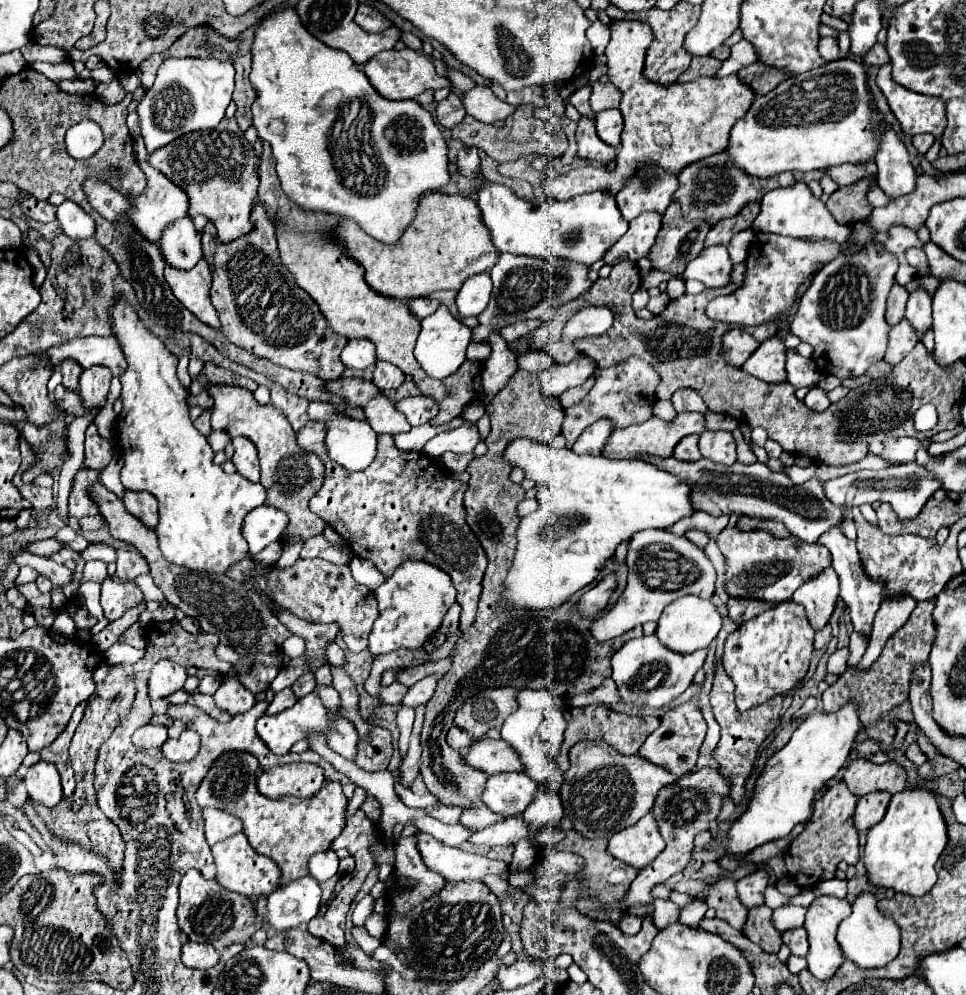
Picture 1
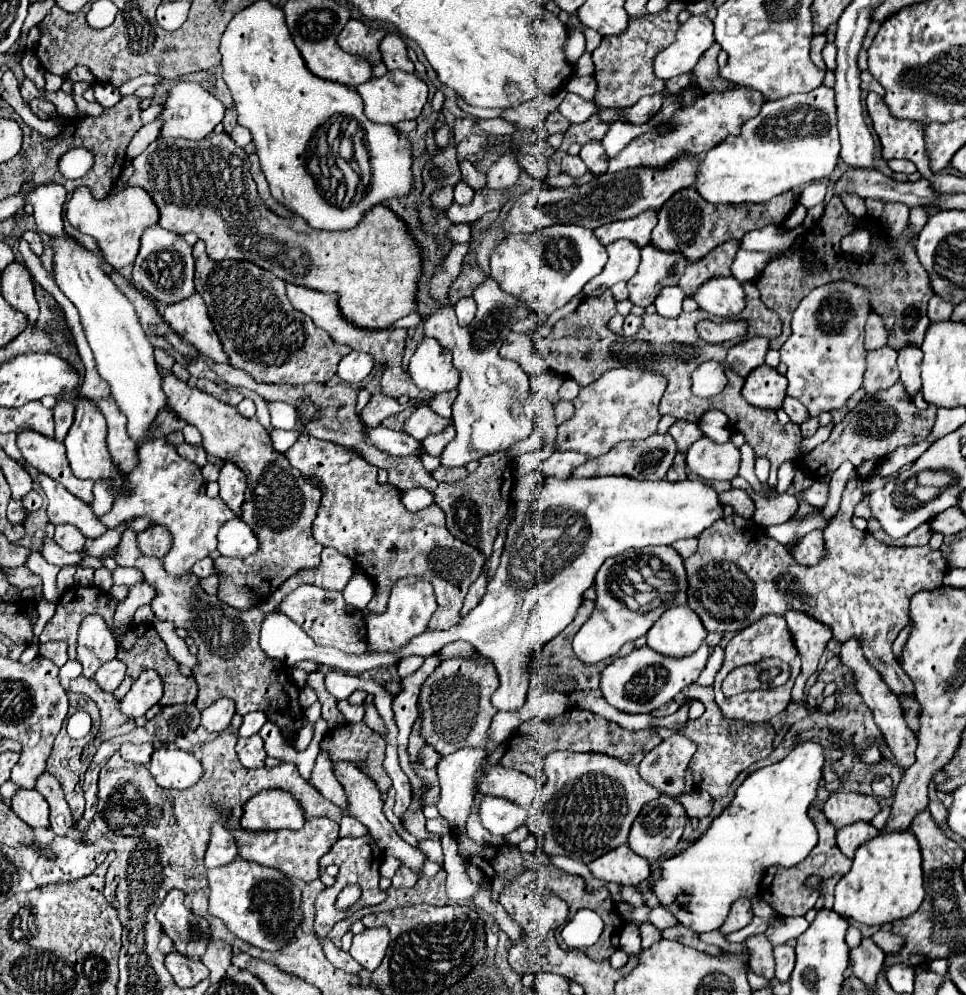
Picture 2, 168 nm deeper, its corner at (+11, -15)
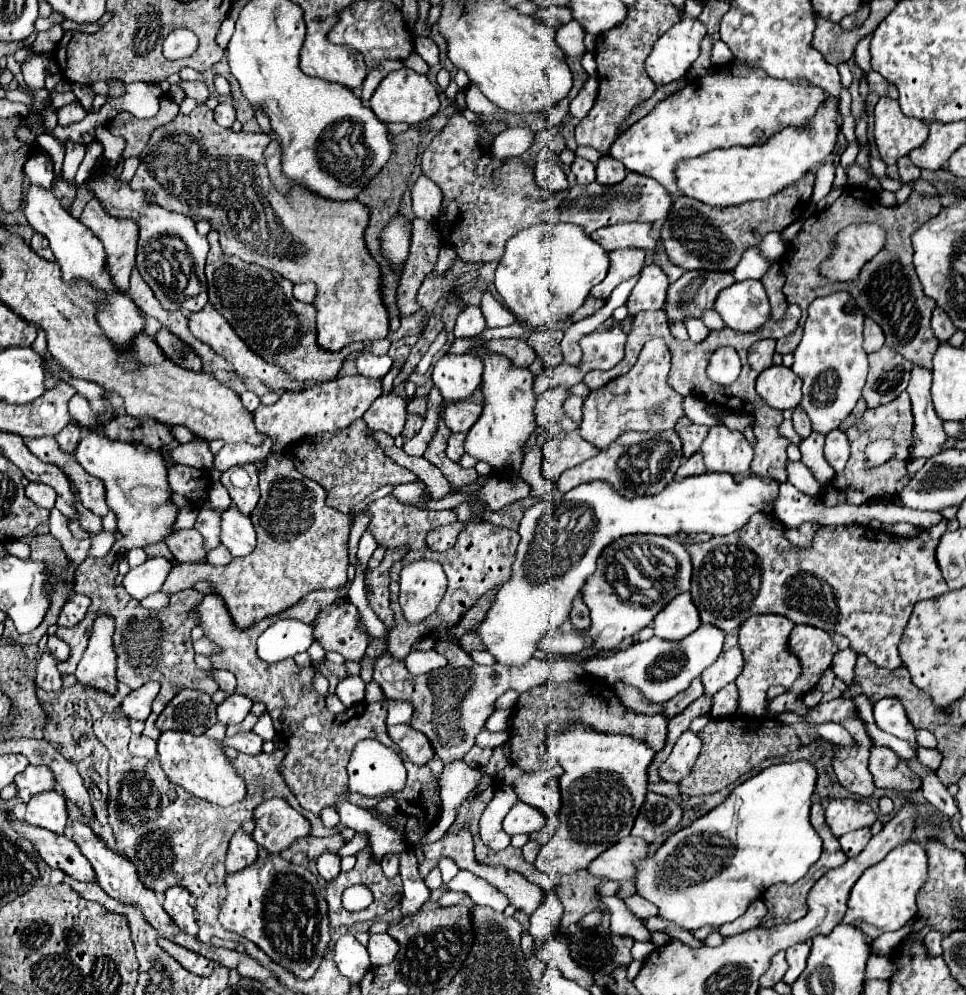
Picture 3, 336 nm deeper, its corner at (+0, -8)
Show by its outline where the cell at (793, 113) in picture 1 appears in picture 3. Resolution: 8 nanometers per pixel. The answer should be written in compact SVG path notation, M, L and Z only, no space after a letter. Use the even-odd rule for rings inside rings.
M826 93L824 105L820 105L820 109L816 111L814 121L808 121L808 125L802 125L800 129L788 127L788 129L782 129L780 133L774 133L772 137L768 137L766 143L760 143L760 145L714 149L712 153L704 153L700 157L682 161L676 169L678 191L682 195L694 197L712 207L730 207L730 205L740 205L754 199L768 199L780 193L782 189L786 189L788 185L796 183L804 173L814 171L818 165L822 165L828 159L828 155L834 151L838 143L838 133L840 133L840 125L836 123L836 117L838 117L838 97L832 97L830 93Z

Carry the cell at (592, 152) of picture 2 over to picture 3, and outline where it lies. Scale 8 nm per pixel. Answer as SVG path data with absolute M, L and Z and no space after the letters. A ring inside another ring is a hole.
M604 155L600 157L598 165L596 165L596 179L602 183L602 185L614 185L614 183L620 183L626 175L626 169L624 165L620 165L620 161L616 161L614 157L610 155Z

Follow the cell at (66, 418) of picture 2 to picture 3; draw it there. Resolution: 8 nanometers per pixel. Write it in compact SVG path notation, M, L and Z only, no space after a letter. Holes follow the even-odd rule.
M70 423L70 425L66 425L58 435L56 435L56 441L58 441L58 445L60 445L60 449L62 451L68 451L68 453L72 453L74 449L76 449L76 445L78 445L78 439L80 439L80 425L78 423Z

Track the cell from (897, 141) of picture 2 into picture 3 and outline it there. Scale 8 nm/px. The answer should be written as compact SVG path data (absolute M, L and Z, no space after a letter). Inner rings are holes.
M880 97L874 109L874 137L880 157L886 165L894 165L902 155L920 147L928 137L928 123L920 119L908 119L896 99Z

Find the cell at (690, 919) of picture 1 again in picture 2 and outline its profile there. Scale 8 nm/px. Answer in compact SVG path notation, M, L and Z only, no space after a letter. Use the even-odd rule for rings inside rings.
M661 906L653 908L653 910L649 912L647 920L649 920L655 928L659 928L659 930L661 930L661 928L667 928L667 926L677 924L677 920L673 920L673 916L669 916L669 912L665 912L665 908L661 908Z

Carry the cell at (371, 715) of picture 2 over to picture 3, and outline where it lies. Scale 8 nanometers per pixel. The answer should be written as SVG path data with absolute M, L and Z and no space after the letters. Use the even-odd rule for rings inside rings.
M408 723L390 725L388 735L392 737L392 741L396 745L400 745L400 749L404 751L408 761L412 761L416 765L426 765L434 757L428 737L424 737L420 731L412 729Z

